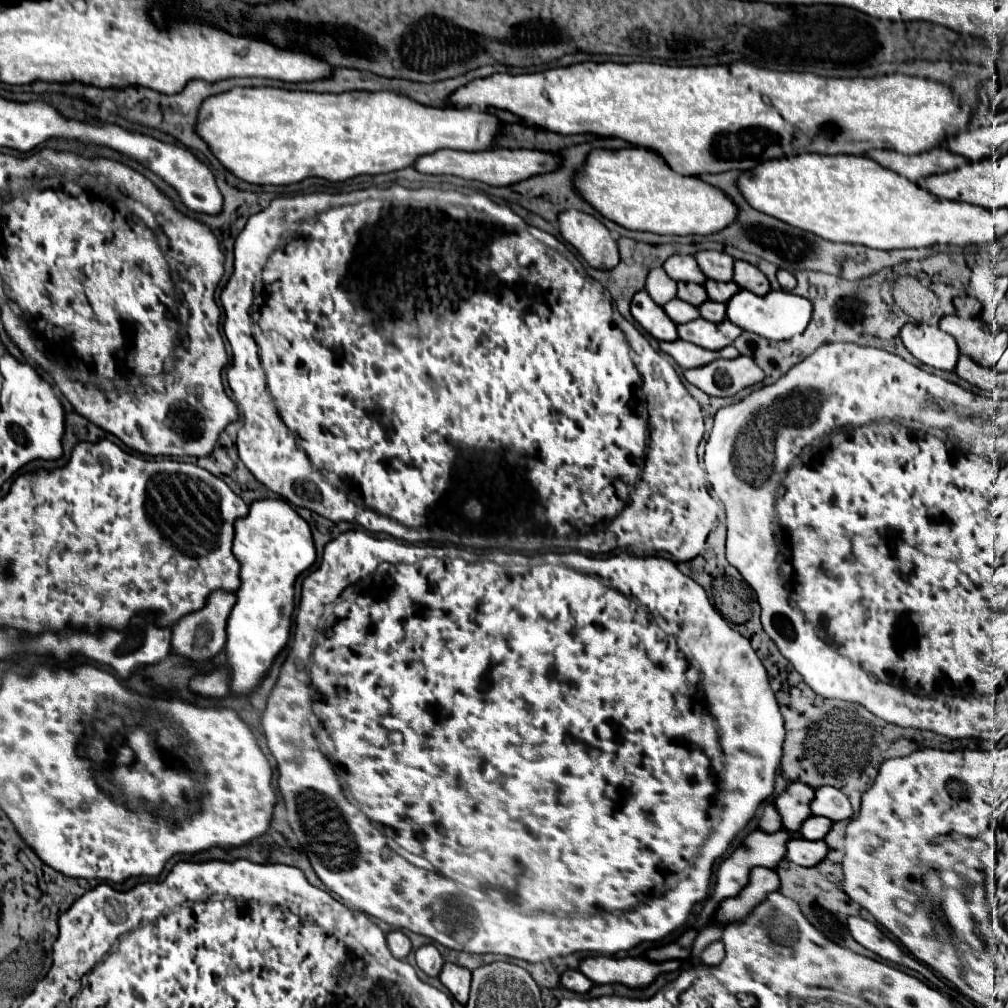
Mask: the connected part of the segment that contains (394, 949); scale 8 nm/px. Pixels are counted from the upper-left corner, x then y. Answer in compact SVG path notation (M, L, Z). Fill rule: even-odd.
M391 931L387 933L387 945L391 949L391 953L397 957L397 959L405 959L407 953L411 951L411 941L405 933L401 931Z

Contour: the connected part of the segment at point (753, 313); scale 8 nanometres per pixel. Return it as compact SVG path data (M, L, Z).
M739 291L735 297L727 303L727 319L741 327L743 331L751 331L755 335L761 335L769 341L787 341L795 335L801 335L805 327L809 325L813 315L813 305L805 297L793 295L789 291L769 291L767 295L755 295L749 291Z

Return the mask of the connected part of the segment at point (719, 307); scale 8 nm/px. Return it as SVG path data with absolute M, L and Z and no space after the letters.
M705 301L699 305L699 313L703 319L711 323L721 323L725 319L725 303L715 303L715 301Z

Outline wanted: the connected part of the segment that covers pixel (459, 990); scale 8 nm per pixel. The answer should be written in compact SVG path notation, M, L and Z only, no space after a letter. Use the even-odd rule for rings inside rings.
M445 963L441 973L439 973L439 981L451 991L451 995L465 1005L469 999L469 983L471 983L471 971L463 969L461 965L455 963Z

